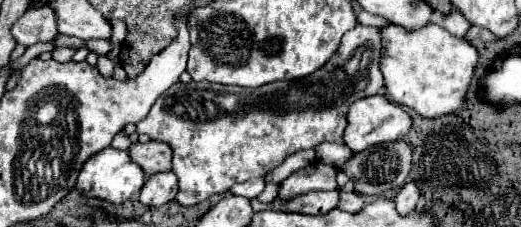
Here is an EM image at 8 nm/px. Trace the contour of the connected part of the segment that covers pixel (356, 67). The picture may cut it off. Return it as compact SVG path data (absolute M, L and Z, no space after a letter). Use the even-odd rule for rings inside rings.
M358 24L344 34L338 52L314 74L288 82L270 82L260 88L224 86L212 82L176 82L168 92L164 92L148 116L138 124L138 134L148 134L152 140L160 140L172 146L174 160L172 172L180 180L180 190L176 194L178 204L192 206L208 200L214 194L228 192L234 184L246 182L250 178L264 176L278 168L286 156L316 148L322 142L342 142L346 130L346 112L352 102L366 96L382 94L384 76L380 72L382 60L382 30L376 26Z

